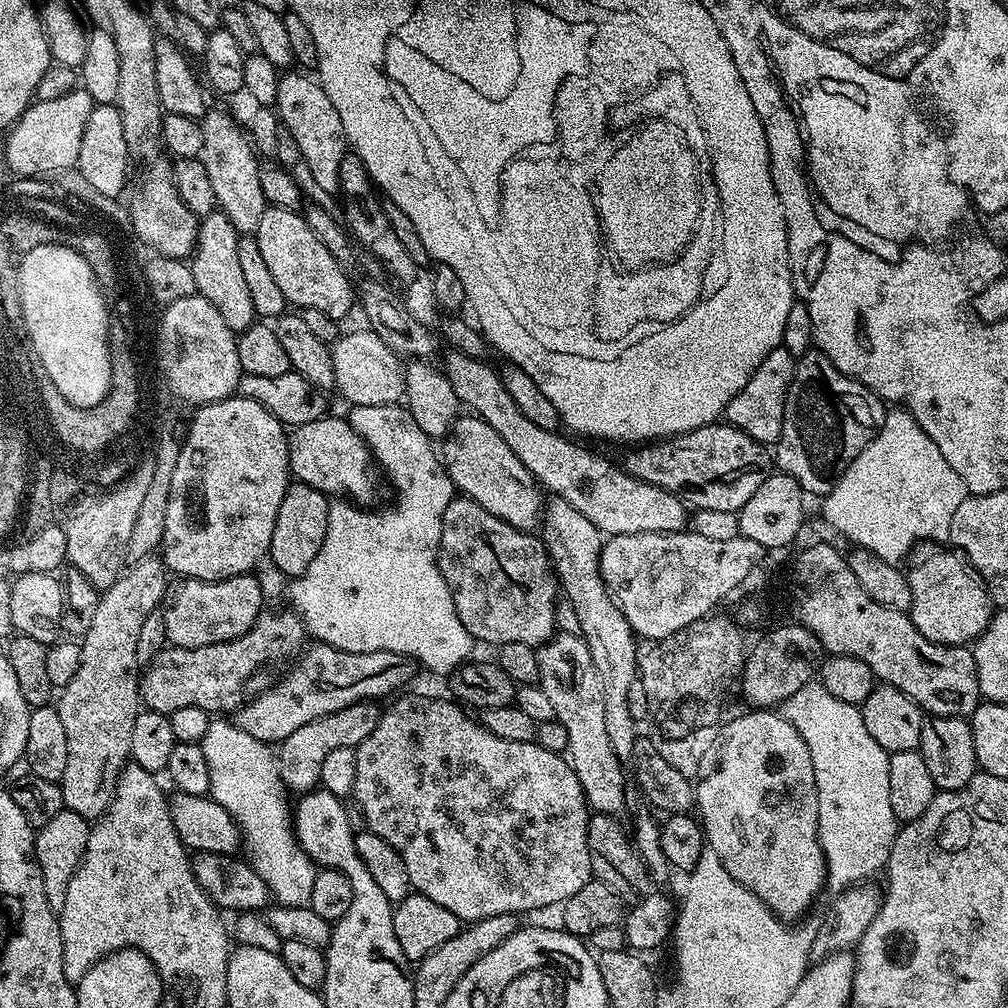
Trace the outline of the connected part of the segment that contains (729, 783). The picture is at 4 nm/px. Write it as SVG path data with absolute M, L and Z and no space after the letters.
M745 710L741 716L736 716L725 728L721 727L717 738L709 742L709 749L701 758L700 771L694 780L695 787L695 807L698 811L699 819L702 821L707 847L722 858L722 866L730 870L730 878L742 882L746 890L753 894L766 905L775 916L780 917L785 922L796 922L800 916L816 900L816 895L826 888L826 869L824 867L824 851L818 838L818 790L814 782L814 762L806 742L802 742L802 734L786 718L781 716L776 710Z

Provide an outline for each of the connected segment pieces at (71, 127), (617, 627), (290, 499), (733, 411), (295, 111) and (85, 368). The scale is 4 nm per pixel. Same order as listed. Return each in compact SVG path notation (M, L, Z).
M77 86L70 94L54 98L50 102L36 100L29 104L19 120L7 133L8 141L2 154L8 160L9 173L17 177L51 177L68 168L75 168L78 150L82 150L82 134L93 110L90 94L82 86Z
M552 496L549 501L542 508L544 547L548 549L548 558L563 595L570 606L574 606L574 614L578 614L580 636L590 650L594 670L598 670L598 682L602 686L602 698L606 706L606 735L610 738L610 746L614 746L614 754L618 754L621 762L628 762L631 761L638 737L638 722L626 707L630 686L638 679L638 637L600 576L600 555L605 537L596 529L594 522L586 518L586 514L578 514L578 510L574 510L570 502L557 496Z
M299 482L289 483L286 494L282 498L282 506L278 506L278 518L274 518L274 538L268 547L268 556L272 564L288 578L300 576L314 562L318 550L322 550L322 542L330 535L328 519L329 497L314 490L314 486L306 486Z
M782 346L770 350L766 358L762 358L762 366L750 374L746 386L734 394L734 398L724 408L724 416L727 423L744 431L752 439L765 446L775 445L782 434L782 418L784 417L784 407L786 398L790 390L790 382L794 378L797 357L790 354Z
M288 70L278 82L278 98L274 108L278 119L290 134L294 134L294 142L298 142L298 150L303 167L308 167L308 176L324 192L340 191L340 167L344 153L349 151L348 139L342 130L342 122L338 118L338 110L326 98L326 90L319 79L310 77L300 70Z
M43 244L26 256L23 262L26 285L22 287L21 308L29 327L34 329L38 350L50 366L58 391L76 408L96 408L100 396L108 388L108 356L105 341L108 338L110 309L105 303L94 274L74 249L62 244Z

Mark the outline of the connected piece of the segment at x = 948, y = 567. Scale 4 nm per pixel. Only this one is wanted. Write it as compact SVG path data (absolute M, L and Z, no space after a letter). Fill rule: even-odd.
M947 551L932 552L912 569L907 569L912 595L910 615L916 629L930 642L968 646L984 633L991 622L994 601L975 571L970 570L955 551Z

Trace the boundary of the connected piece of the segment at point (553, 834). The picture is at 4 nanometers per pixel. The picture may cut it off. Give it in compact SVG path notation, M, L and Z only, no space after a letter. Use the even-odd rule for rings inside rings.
M404 696L401 700L393 699L392 705L385 707L380 713L380 721L371 731L370 736L355 747L357 765L355 767L354 784L351 795L356 804L364 811L367 831L378 834L406 862L406 874L410 874L413 889L419 895L430 898L430 902L438 902L450 910L462 922L471 922L490 918L494 914L515 912L532 912L535 908L548 908L551 904L563 905L570 894L578 894L582 886L593 879L592 855L588 849L588 818L590 809L582 786L572 770L571 763L560 754L546 750L533 742L510 742L506 738L498 738L498 734L490 734L479 719L467 716L459 703L448 700L435 700L432 696Z

